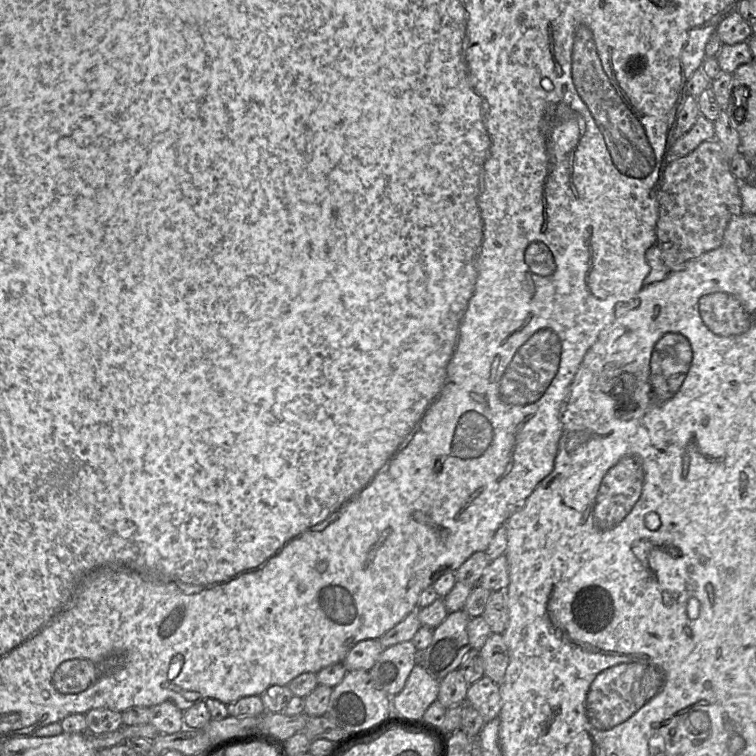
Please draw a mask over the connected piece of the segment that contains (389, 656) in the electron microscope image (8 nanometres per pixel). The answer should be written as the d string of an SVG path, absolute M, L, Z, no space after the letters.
M412 641L385 648L368 671L374 685L389 696L402 691L415 664L417 649Z

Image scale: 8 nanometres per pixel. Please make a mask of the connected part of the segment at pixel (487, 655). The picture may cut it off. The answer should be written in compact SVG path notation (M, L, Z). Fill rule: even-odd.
M492 633L479 649L483 660L484 675L501 685L509 665L509 652L503 635Z

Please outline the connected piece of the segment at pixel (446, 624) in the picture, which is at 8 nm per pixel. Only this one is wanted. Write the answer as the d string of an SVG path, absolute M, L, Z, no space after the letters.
M464 610L449 613L433 631L430 645L424 650L424 659L420 665L437 681L441 681L453 670L458 669L471 649L467 633L469 615Z

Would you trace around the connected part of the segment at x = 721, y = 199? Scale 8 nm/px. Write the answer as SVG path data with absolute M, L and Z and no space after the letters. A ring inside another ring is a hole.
M711 139L686 156L671 157L666 164L659 193L656 245L670 271L720 247L729 221L742 214L741 182L732 175L729 163L719 141Z

